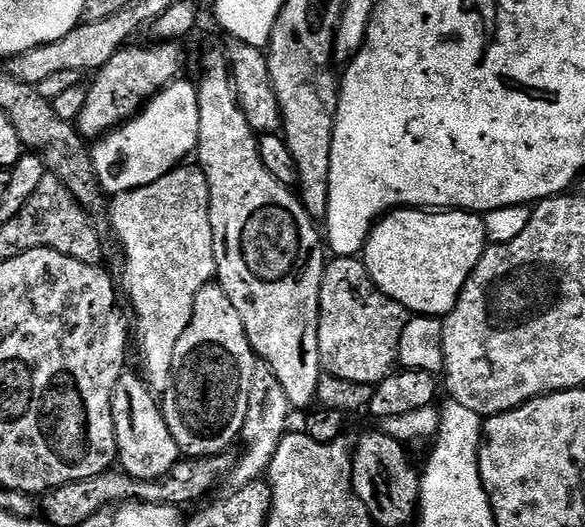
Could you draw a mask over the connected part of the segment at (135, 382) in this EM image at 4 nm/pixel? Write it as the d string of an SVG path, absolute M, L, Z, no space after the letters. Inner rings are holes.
M132 371L122 373L119 383L113 392L113 422L117 432L117 456L119 465L124 472L130 473L140 481L158 481L161 477L167 476L179 460L179 450L171 431L165 422L165 414L162 406L157 405L154 390L140 376L136 377Z

